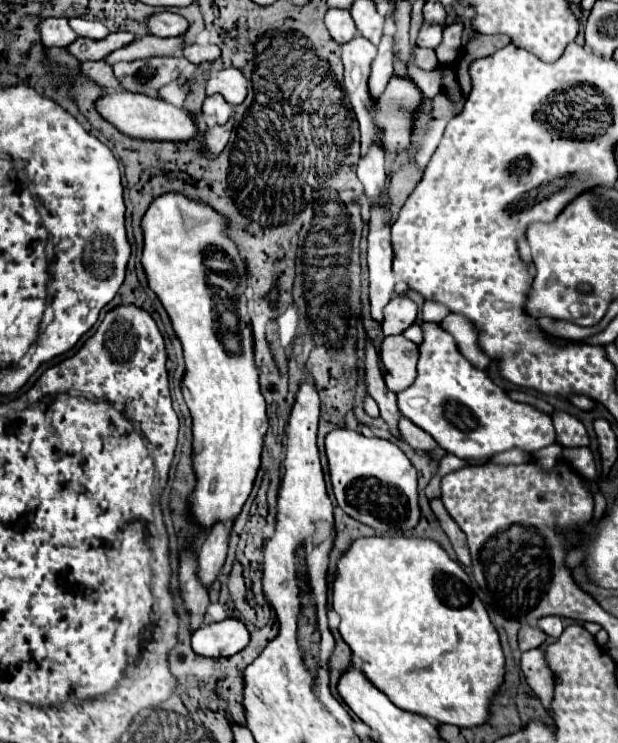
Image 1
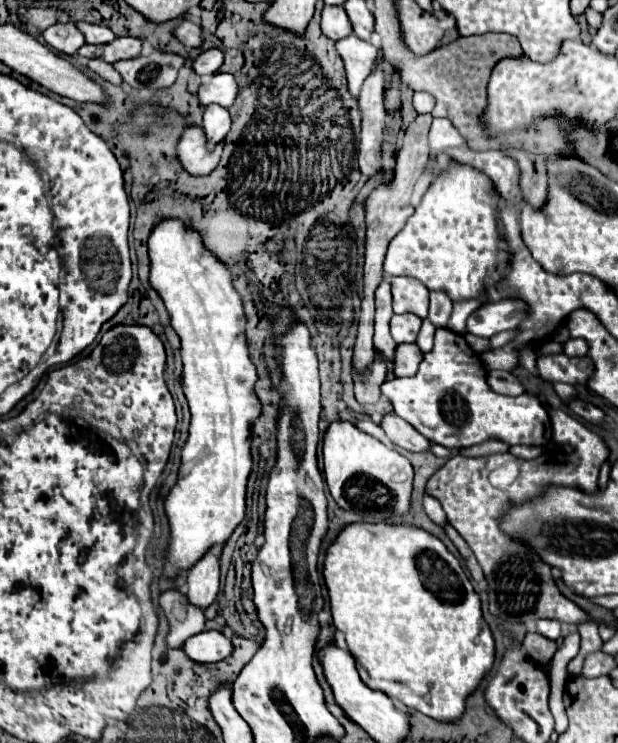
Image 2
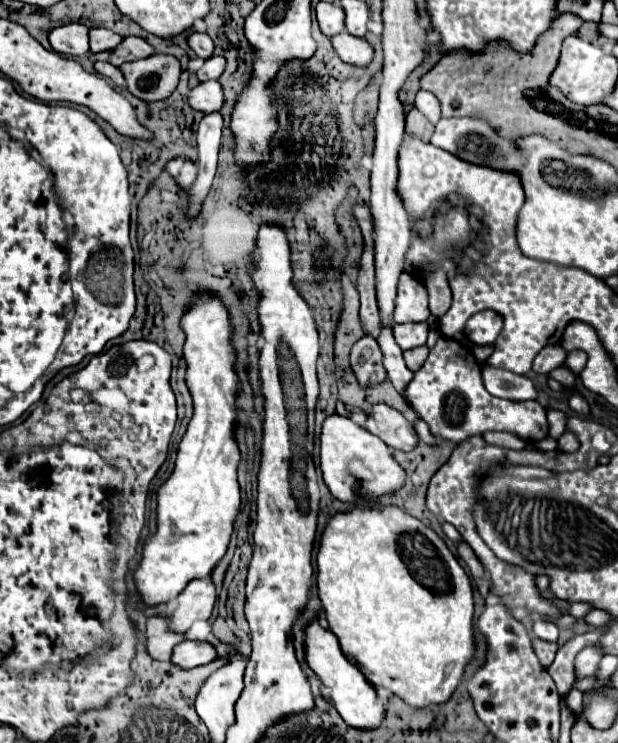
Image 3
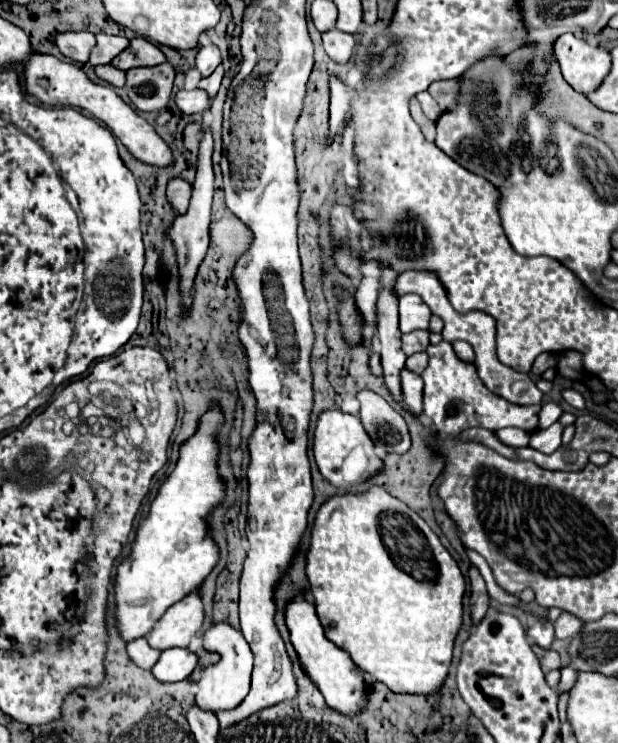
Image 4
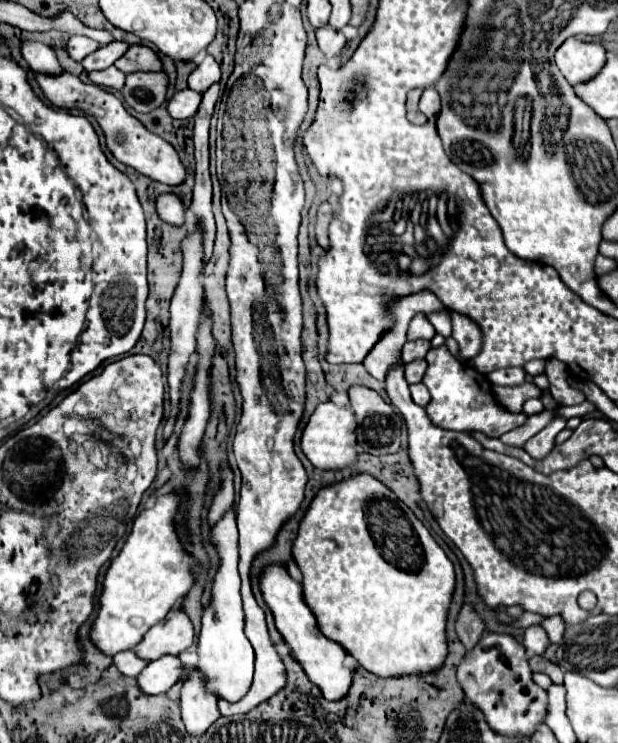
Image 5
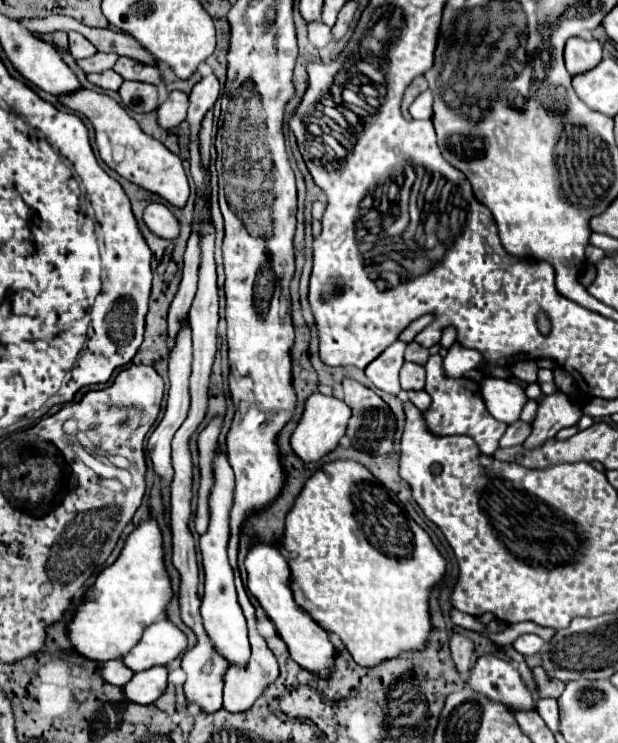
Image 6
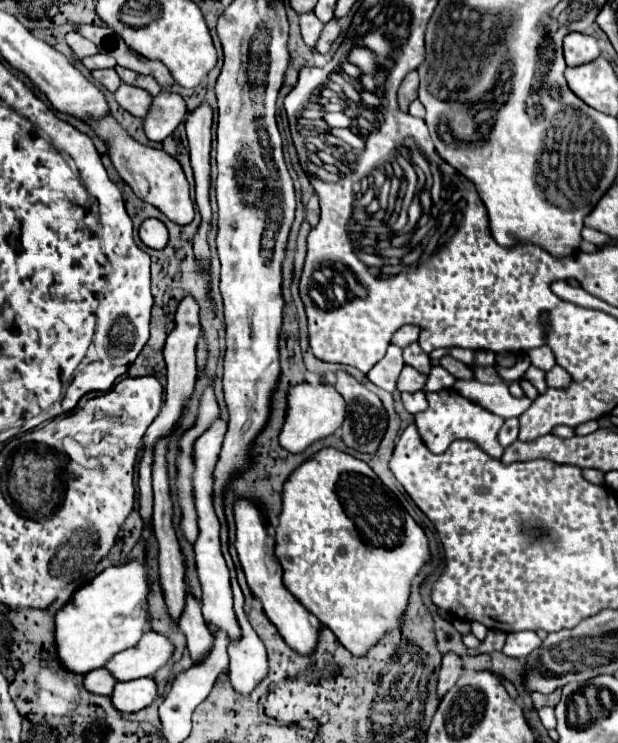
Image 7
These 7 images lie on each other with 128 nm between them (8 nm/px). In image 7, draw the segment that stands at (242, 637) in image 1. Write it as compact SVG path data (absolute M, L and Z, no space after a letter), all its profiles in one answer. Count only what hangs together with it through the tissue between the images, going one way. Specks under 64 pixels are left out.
M140 678L130 682L118 682L112 692L112 704L124 714L138 712L152 704L158 696L158 684L154 678Z

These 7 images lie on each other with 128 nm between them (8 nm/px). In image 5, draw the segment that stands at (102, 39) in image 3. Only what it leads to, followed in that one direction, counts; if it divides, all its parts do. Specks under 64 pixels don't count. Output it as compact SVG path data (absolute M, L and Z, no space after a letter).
M114 40L112 44L104 44L104 46L100 46L96 52L92 52L88 58L84 58L84 60L82 60L82 66L84 66L86 72L104 70L104 68L112 66L126 50L128 50L128 44L126 44L126 42Z

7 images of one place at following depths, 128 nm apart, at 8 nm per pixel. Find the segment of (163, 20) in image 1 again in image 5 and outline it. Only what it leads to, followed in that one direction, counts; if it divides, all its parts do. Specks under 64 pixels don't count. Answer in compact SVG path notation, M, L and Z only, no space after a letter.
M206 54L206 56L202 56L200 64L196 66L196 70L190 74L188 86L192 90L196 90L196 92L204 92L210 84L214 84L218 80L220 80L220 66L218 66L214 56Z

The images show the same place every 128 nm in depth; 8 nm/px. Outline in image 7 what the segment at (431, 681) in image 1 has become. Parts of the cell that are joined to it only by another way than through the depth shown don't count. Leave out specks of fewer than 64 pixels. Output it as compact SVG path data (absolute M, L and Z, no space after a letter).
M324 448L320 450L316 456L312 456L310 460L306 460L300 468L296 468L296 472L292 472L292 476L288 478L288 484L284 484L284 496L282 496L282 512L280 512L280 524L276 528L276 556L284 568L284 586L290 590L290 594L310 612L314 614L326 628L330 628L336 638L340 640L340 644L354 656L366 656L368 648L376 646L388 632L392 630L400 630L402 628L402 618L404 612L408 608L408 600L410 600L410 586L412 580L418 576L418 572L430 562L430 546L428 546L428 538L424 534L424 530L414 522L414 518L404 510L404 506L400 504L400 500L380 482L380 478L372 472L372 468L350 456L344 454L336 448Z

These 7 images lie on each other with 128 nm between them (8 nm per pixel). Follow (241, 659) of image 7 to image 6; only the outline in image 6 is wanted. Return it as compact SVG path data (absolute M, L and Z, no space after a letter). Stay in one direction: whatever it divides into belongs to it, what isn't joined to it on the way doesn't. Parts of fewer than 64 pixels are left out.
M236 576L236 592L238 592L238 602L244 610L244 616L248 620L248 634L250 634L250 644L252 644L252 656L250 656L250 662L246 668L234 668L230 666L226 676L224 676L224 710L228 712L246 712L254 706L254 702L262 696L262 692L274 684L280 676L280 668L278 668L278 662L276 662L276 656L272 654L272 650L268 648L268 644L264 642L264 638L258 634L256 630L256 610L244 590L244 584L240 580L240 576Z

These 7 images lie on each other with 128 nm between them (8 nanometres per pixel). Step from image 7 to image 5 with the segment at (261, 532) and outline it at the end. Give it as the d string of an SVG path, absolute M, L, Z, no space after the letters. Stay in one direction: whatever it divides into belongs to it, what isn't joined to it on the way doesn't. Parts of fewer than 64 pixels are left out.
M268 566L262 572L260 578L260 588L264 594L266 604L270 606L274 620L276 620L276 628L280 630L280 634L284 636L286 644L292 648L292 652L296 654L298 664L302 666L302 670L306 672L306 676L310 678L312 684L316 684L324 698L330 702L342 700L350 686L352 686L352 674L358 668L358 662L334 640L328 640L316 626L316 618L312 614L312 610L308 608L308 604L304 604L304 592L302 592L302 584L296 582L286 568L282 566Z

